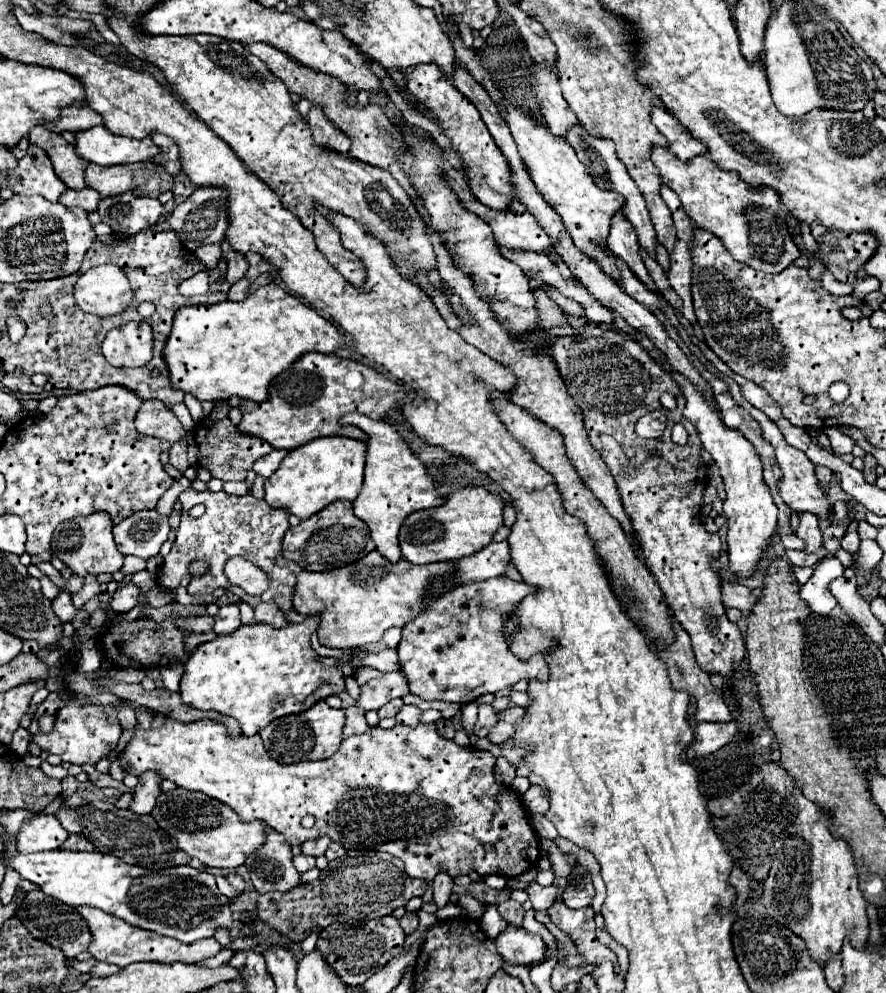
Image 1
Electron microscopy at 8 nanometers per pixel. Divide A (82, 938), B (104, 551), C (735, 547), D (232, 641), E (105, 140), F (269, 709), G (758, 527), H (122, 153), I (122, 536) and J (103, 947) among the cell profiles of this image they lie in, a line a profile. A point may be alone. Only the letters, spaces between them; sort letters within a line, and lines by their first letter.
A
B
C G
D F
E H
I
J

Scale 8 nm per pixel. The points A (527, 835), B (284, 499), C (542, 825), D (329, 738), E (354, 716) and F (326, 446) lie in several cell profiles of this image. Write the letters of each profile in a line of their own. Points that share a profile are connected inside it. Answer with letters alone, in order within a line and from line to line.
A
B F
C
D
E

